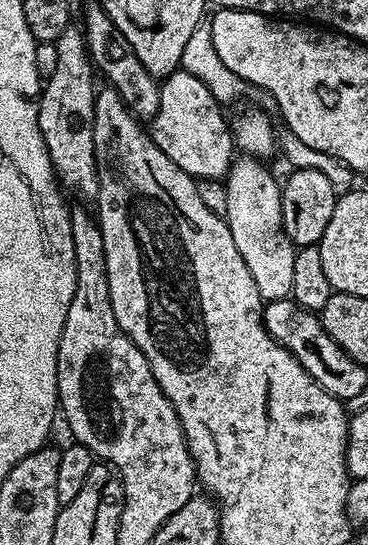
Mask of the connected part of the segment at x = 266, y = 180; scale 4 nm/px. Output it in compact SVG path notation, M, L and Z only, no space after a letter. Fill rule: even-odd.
M237 157L224 180L226 212L224 219L245 265L252 272L263 301L287 299L292 288L296 246L283 229L282 192L279 181L254 157Z

